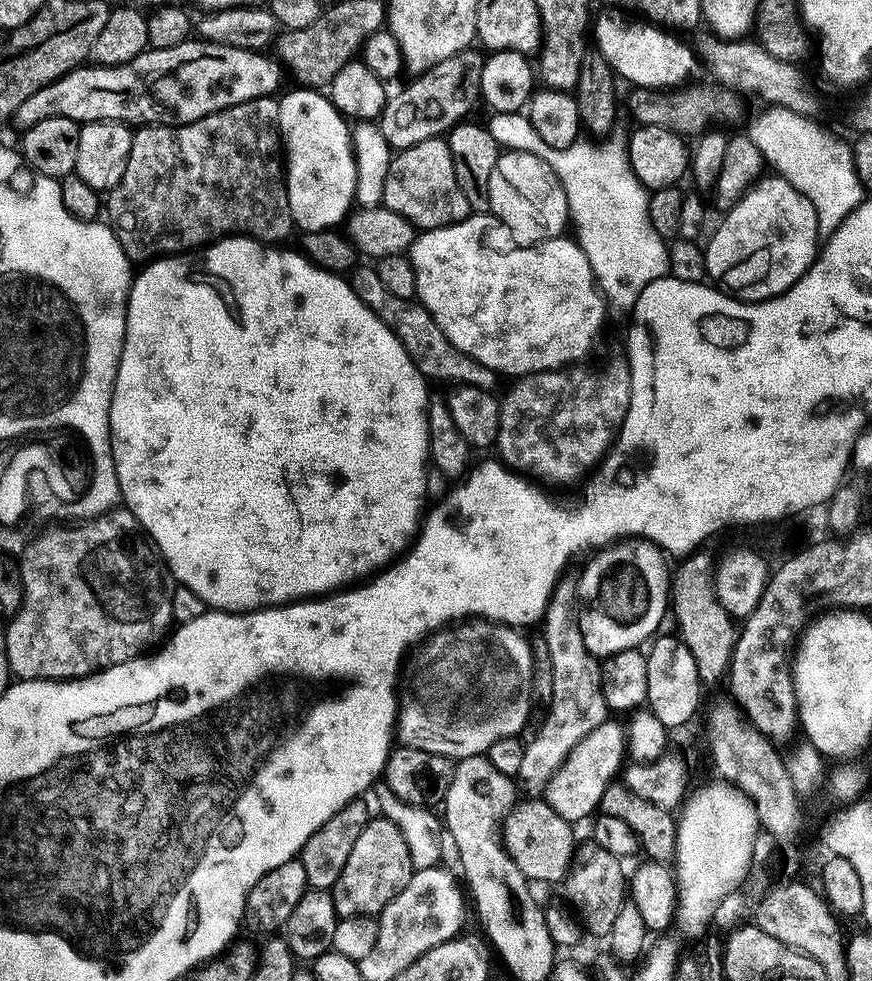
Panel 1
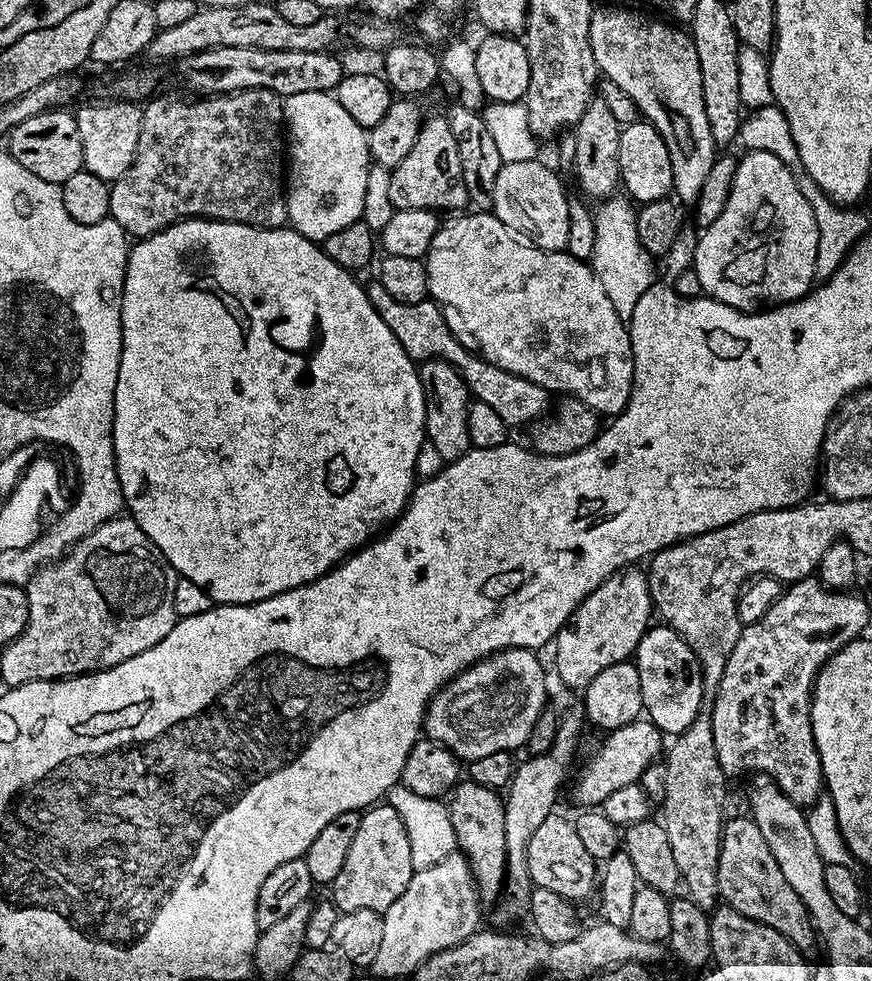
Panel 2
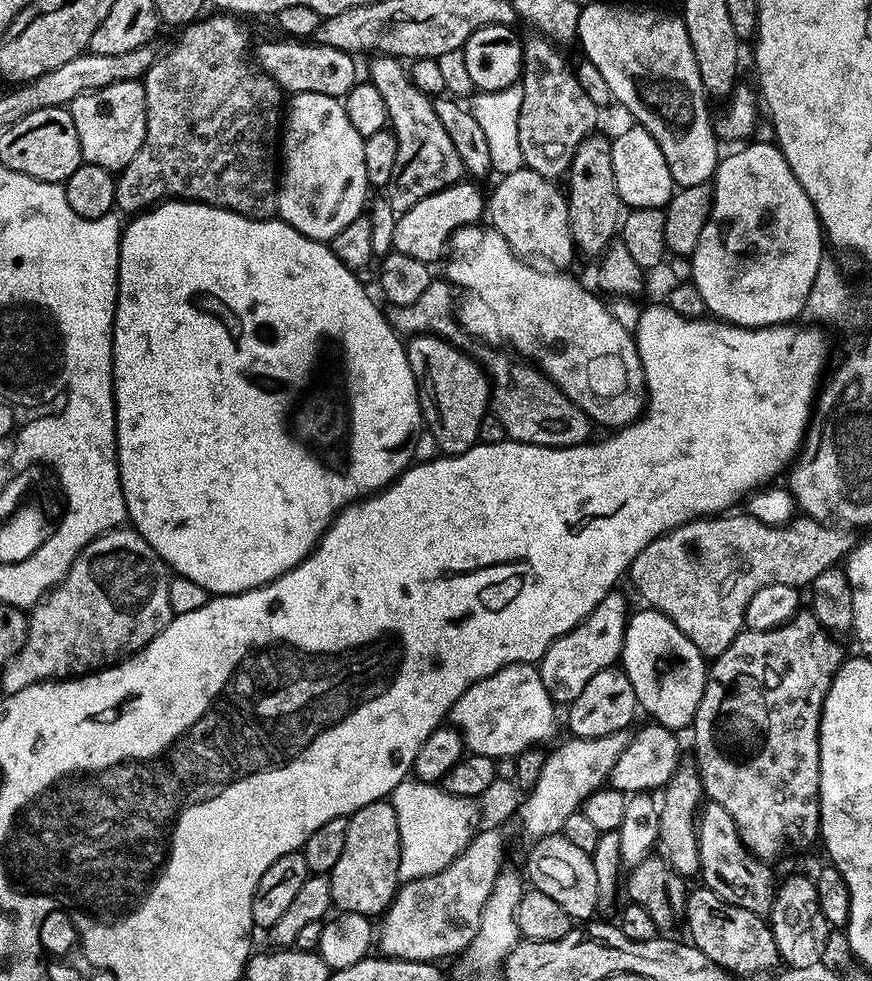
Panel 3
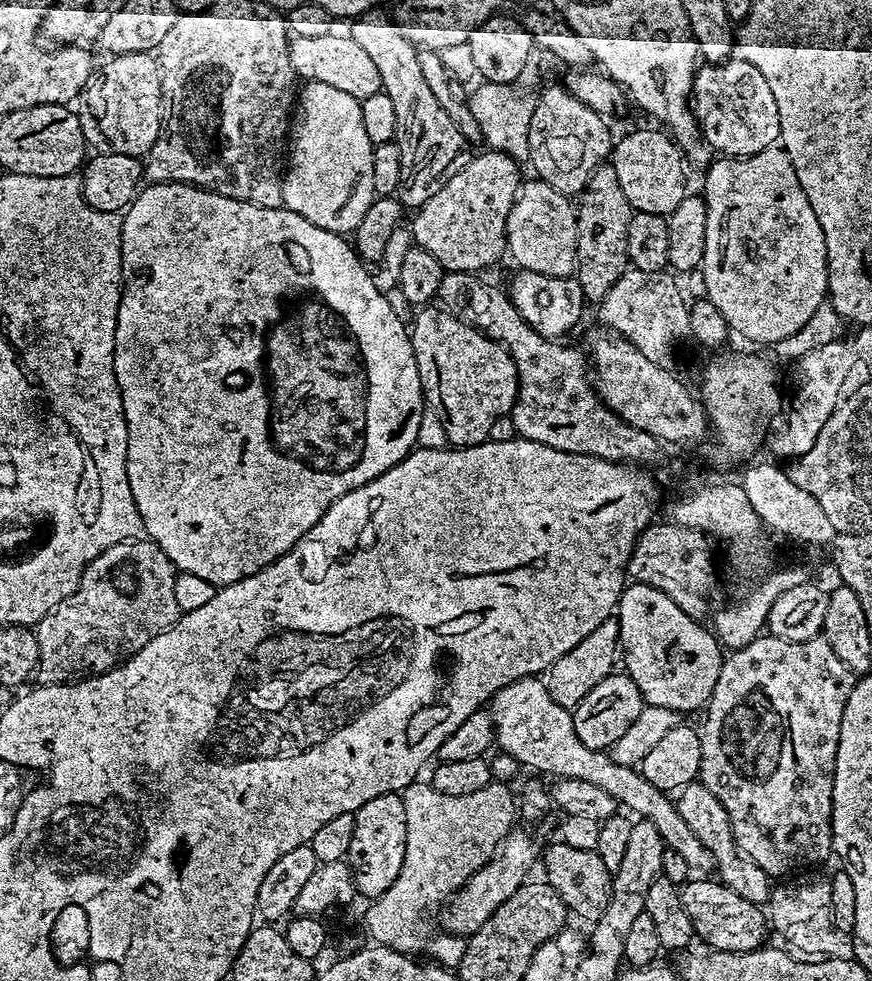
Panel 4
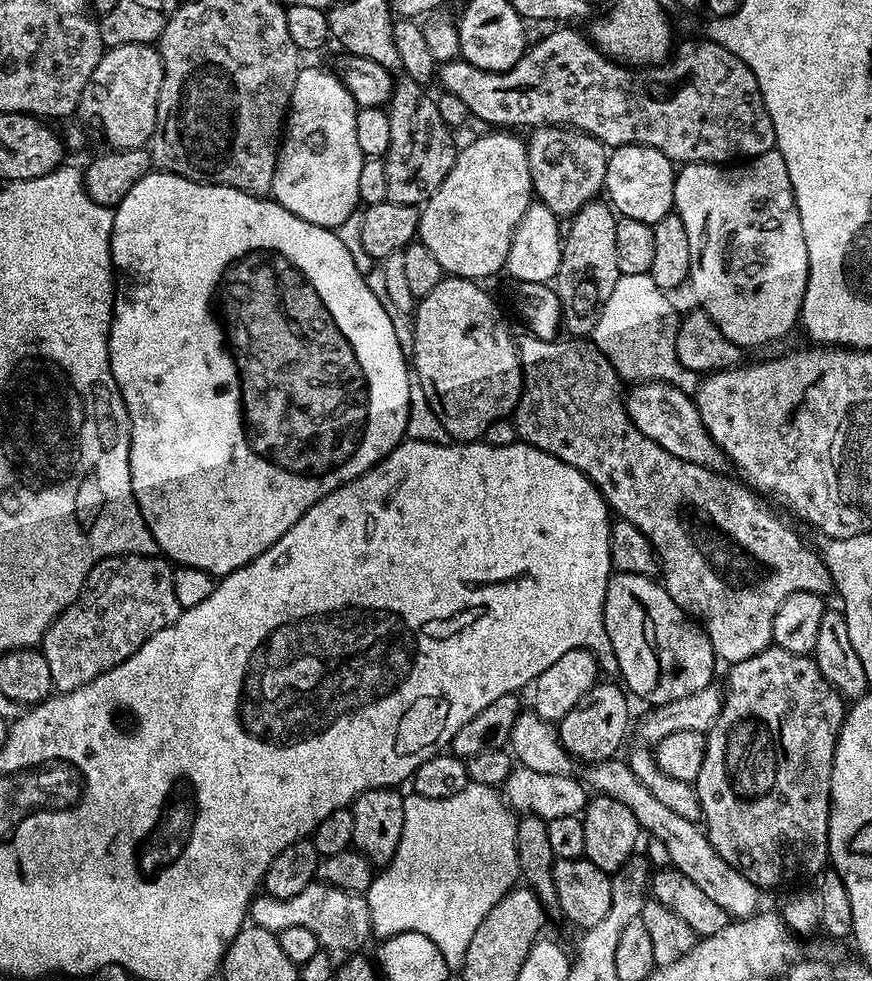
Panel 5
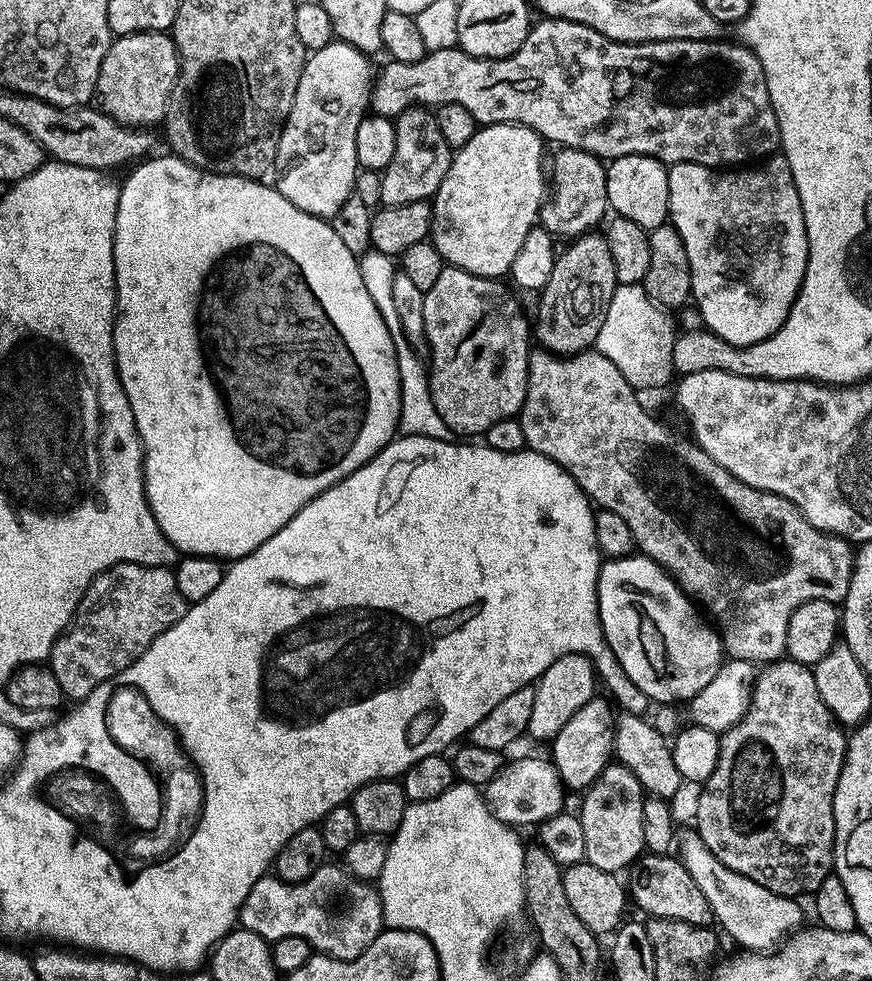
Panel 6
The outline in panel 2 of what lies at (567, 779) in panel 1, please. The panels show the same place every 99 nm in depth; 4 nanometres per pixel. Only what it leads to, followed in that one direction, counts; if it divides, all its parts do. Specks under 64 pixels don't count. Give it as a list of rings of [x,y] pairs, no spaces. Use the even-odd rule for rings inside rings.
[[[647,718],[616,728],[603,738],[604,745],[593,754],[592,761],[585,766],[584,773],[576,780],[576,800],[584,804],[580,806],[603,805],[604,800],[610,798],[610,794],[614,794],[614,790],[622,790],[622,786],[637,783],[643,772],[651,764],[657,763],[662,752],[662,744],[660,748],[662,733]]]

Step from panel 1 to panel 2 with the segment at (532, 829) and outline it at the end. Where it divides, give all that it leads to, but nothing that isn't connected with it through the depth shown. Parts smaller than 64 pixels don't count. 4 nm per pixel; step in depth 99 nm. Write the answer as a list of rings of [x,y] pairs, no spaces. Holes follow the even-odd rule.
[[[553,814],[534,830],[534,838],[530,838],[530,846],[526,850],[528,873],[533,885],[537,888],[552,890],[562,898],[579,902],[588,895],[593,895],[598,884],[598,864],[590,858],[586,846],[578,839],[578,830],[571,819]]]

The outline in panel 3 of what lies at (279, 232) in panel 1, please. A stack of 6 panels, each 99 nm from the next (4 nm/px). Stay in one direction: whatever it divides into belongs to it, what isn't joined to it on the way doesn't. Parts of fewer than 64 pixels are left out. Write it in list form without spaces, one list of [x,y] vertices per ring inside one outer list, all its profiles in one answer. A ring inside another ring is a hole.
[[[212,14],[197,18],[183,29],[184,32],[176,40],[176,45],[168,53],[161,55],[148,67],[148,73],[142,78],[146,90],[146,114],[148,129],[142,150],[134,154],[130,166],[115,177],[116,199],[121,213],[139,214],[157,204],[161,200],[195,200],[198,204],[213,204],[216,208],[228,208],[251,220],[270,220],[277,215],[276,189],[278,187],[278,137],[282,132],[282,90],[250,59],[248,36],[239,19],[232,14]]]

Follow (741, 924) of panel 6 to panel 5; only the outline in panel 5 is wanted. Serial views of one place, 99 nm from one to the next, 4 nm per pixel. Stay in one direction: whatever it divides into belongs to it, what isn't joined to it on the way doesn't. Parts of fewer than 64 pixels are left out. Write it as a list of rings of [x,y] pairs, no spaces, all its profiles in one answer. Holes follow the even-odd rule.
[[[620,762],[620,764],[615,764],[611,765],[613,768],[608,772],[607,791],[618,802],[630,806],[630,810],[634,813],[639,813],[640,808],[652,808],[652,812],[656,816],[643,817],[643,827],[645,829],[653,828],[652,832],[657,837],[660,837],[662,842],[668,844],[672,866],[690,878],[704,894],[709,895],[709,899],[712,902],[717,903],[718,906],[726,910],[729,917],[748,919],[755,915],[760,908],[758,906],[760,890],[756,887],[756,884],[746,879],[736,868],[730,866],[728,862],[717,854],[705,831],[695,821],[676,822],[673,828],[668,828],[674,823],[668,808],[657,804],[656,799],[653,796],[649,796],[646,786],[642,786],[642,782],[638,782],[638,778],[634,778],[634,774],[628,768],[627,763]]]

